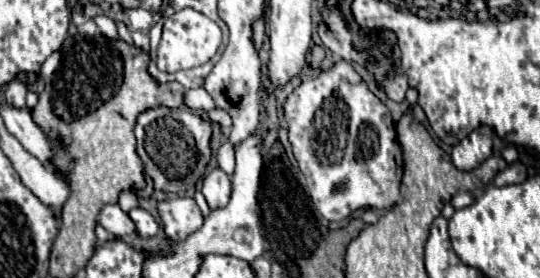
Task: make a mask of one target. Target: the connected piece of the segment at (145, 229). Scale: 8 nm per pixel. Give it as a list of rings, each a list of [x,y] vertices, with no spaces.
[[[137,207],[137,209],[131,209],[131,211],[129,211],[129,217],[131,217],[131,221],[135,223],[139,237],[149,239],[149,237],[155,237],[155,235],[157,235],[159,223],[157,223],[157,219],[155,219],[149,211]]]

